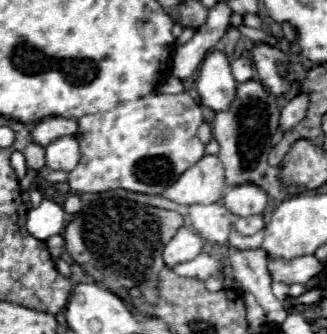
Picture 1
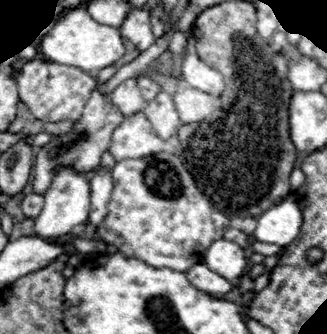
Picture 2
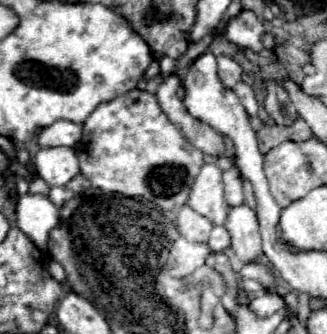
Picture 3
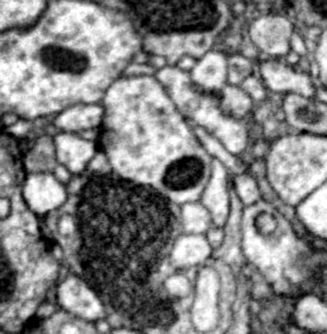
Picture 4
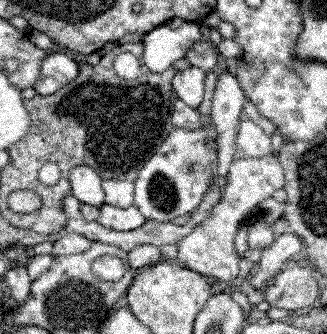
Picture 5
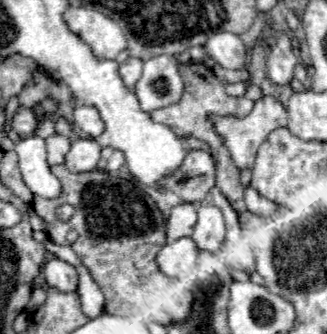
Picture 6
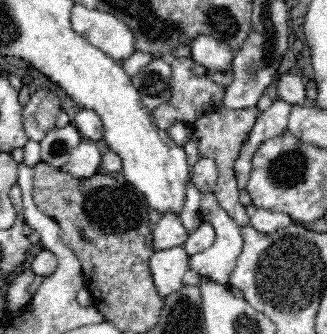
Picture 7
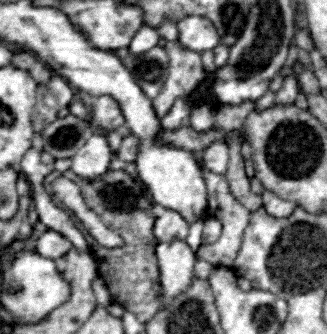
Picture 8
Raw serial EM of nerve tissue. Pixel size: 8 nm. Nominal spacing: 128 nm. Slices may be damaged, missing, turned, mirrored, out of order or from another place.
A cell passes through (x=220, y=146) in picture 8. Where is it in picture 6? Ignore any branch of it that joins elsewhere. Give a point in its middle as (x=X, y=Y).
(x=192, y=181)

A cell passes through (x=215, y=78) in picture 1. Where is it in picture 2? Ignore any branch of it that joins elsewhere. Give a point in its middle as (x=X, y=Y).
(x=68, y=203)

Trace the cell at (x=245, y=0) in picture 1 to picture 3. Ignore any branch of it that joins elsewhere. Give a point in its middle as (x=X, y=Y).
(x=247, y=31)

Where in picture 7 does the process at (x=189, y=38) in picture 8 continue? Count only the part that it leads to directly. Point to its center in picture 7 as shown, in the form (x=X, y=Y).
(x=215, y=55)

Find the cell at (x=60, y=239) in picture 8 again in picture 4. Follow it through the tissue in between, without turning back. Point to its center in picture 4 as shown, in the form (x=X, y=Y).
(x=74, y=295)

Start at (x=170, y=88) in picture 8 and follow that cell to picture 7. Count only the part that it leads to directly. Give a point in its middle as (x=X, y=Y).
(x=197, y=101)

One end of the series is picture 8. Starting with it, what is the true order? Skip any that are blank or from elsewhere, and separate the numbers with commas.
8, 7, 6, 5, 4, 3, 2, 1

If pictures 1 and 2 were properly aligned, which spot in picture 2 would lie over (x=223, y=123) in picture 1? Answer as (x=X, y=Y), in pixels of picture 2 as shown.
(x=86, y=176)

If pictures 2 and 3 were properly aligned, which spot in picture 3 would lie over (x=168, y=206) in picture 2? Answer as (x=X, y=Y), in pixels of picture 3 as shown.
(x=132, y=165)

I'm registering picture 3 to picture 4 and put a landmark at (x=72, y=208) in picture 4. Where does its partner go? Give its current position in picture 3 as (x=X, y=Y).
(x=66, y=222)

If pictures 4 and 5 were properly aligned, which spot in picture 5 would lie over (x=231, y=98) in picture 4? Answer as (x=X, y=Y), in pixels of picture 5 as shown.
(x=237, y=239)

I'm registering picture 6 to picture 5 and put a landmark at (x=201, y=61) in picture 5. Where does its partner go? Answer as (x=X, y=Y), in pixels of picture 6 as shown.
(x=51, y=146)

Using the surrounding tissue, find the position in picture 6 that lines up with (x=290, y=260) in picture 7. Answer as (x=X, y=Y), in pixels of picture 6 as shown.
(x=304, y=242)

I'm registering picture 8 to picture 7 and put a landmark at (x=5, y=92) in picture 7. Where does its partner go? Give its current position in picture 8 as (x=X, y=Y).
(x=9, y=89)

